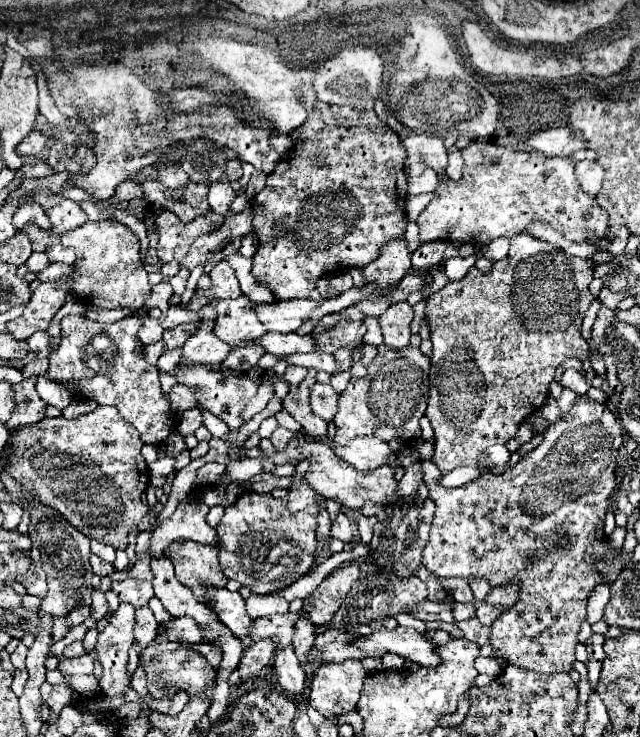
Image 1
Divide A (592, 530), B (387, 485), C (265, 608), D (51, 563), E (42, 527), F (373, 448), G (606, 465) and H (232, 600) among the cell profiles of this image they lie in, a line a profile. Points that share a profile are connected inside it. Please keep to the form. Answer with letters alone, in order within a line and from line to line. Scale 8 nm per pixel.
A G
B
C
D E
F
H

